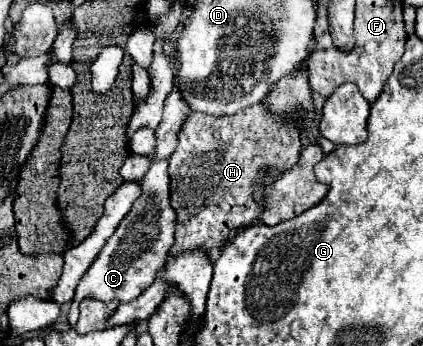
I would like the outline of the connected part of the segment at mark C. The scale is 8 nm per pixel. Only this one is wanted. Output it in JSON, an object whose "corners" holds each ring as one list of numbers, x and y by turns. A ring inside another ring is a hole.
{"corners":[[168,160,153,162,140,184,142,196,134,202,132,210,118,224,116,232,106,240,104,248,76,286,68,314,68,322,72,328,79,319,78,308,84,298,94,298,102,302,132,302,156,280,158,272,166,264,168,248,174,244,174,210,168,202]]}

